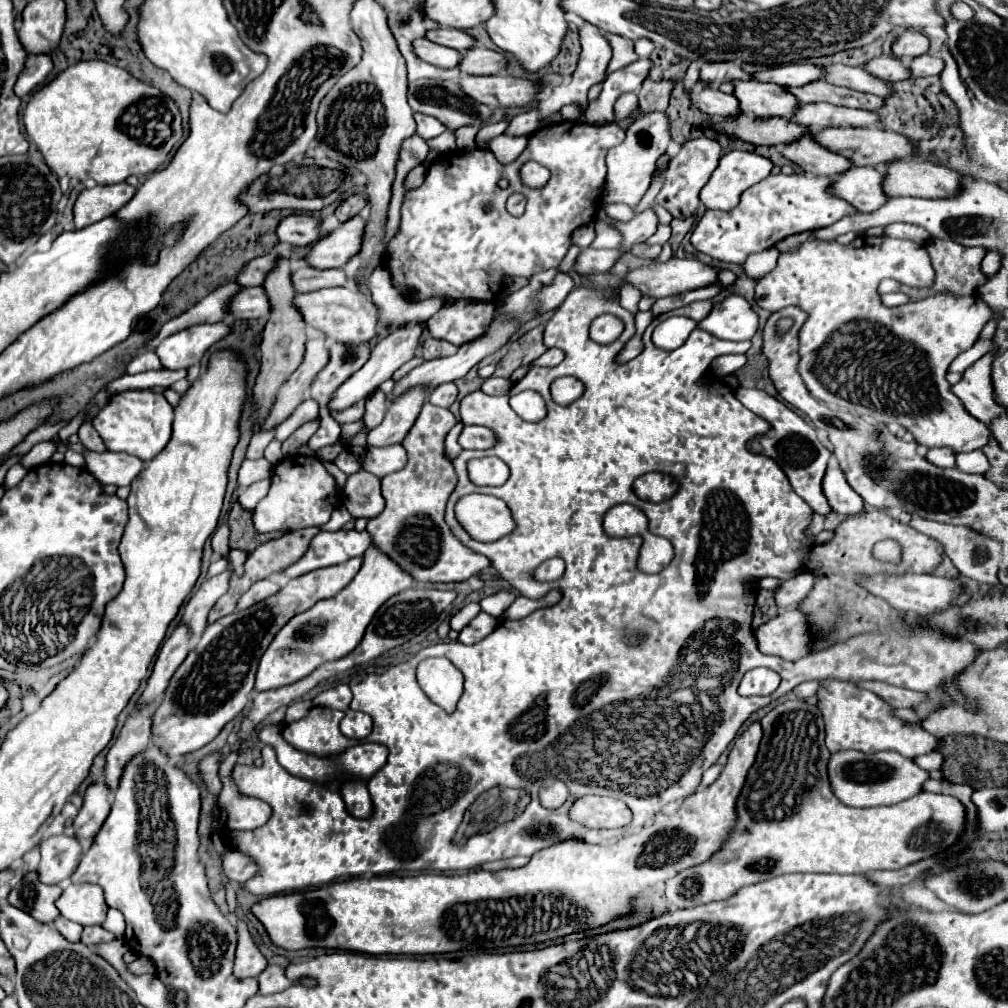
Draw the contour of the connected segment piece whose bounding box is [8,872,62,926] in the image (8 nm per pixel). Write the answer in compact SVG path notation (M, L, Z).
M28 872L20 884L10 892L8 902L20 910L24 910L26 914L32 914L32 918L36 918L38 922L46 922L48 926L52 926L56 922L56 918L60 916L58 908L54 906L54 902L60 898L62 888L52 884L46 886L38 880L36 872Z

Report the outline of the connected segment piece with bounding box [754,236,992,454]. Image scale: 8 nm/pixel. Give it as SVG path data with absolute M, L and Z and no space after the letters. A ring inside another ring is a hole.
M860 236L858 242L846 246L826 240L808 240L794 254L779 255L776 268L756 284L754 300L760 308L770 312L784 306L800 306L808 314L802 334L798 334L798 372L814 398L884 424L898 422L926 448L950 448L956 454L984 448L990 430L984 422L972 418L952 394L950 384L946 382L946 370L952 358L978 340L984 324L992 318L992 310L978 296L954 298L950 294L886 308L876 292L882 278L894 278L912 288L930 288L934 284L934 270L924 246L886 236Z

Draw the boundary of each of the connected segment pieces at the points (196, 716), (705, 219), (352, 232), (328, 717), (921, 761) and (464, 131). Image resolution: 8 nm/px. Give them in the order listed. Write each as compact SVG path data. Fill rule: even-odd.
M356 556L344 564L336 564L330 568L320 568L316 572L308 572L300 578L290 580L278 594L228 616L218 618L216 622L208 624L208 628L204 630L198 646L194 650L190 650L190 654L186 656L186 660L182 662L182 666L174 672L162 702L158 704L154 716L152 716L152 742L154 746L166 756L166 758L178 758L184 756L188 752L194 752L202 746L206 746L208 742L212 742L218 732L224 728L226 722L230 722L232 718L236 718L244 706L248 704L248 694L254 688L254 674L260 662L260 656L264 654L264 650L268 648L268 644L272 642L272 638L276 636L276 632L294 616L300 614L304 610L308 610L310 606L314 606L318 600L322 598L332 598L336 596L342 588L346 588L350 584L350 580L354 578L354 574L360 570L362 566L362 558Z
M778 174L768 176L762 182L748 188L740 204L728 212L706 210L698 226L692 232L692 246L722 262L744 264L750 254L768 250L786 236L806 230L818 230L834 224L836 220L856 214L856 208L830 194L832 178L806 178L804 174Z
M362 216L342 222L340 228L330 230L320 238L320 242L312 244L312 252L306 256L306 262L320 270L344 266L360 250L364 224L366 220Z
M312 706L306 718L284 726L284 740L290 742L294 748L312 752L316 756L340 754L356 742L340 732L338 724L342 716L344 714L338 710Z
M930 752L930 754L924 754L924 756L914 758L914 762L916 762L922 770L930 770L930 774L936 774L936 770L940 770L942 760L944 760L942 754L936 754L936 752Z
M464 126L460 130L456 130L456 142L458 142L458 150L474 150L474 136L476 136L478 128L476 126Z

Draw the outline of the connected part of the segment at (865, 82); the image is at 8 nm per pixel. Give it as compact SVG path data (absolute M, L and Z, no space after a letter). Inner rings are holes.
M828 64L828 66L824 66L824 70L828 70L828 74L824 74L824 80L830 84L836 84L836 86L846 86L846 88L860 90L860 92L870 92L880 98L884 98L892 92L886 82L874 78L864 68L858 68L858 66Z

